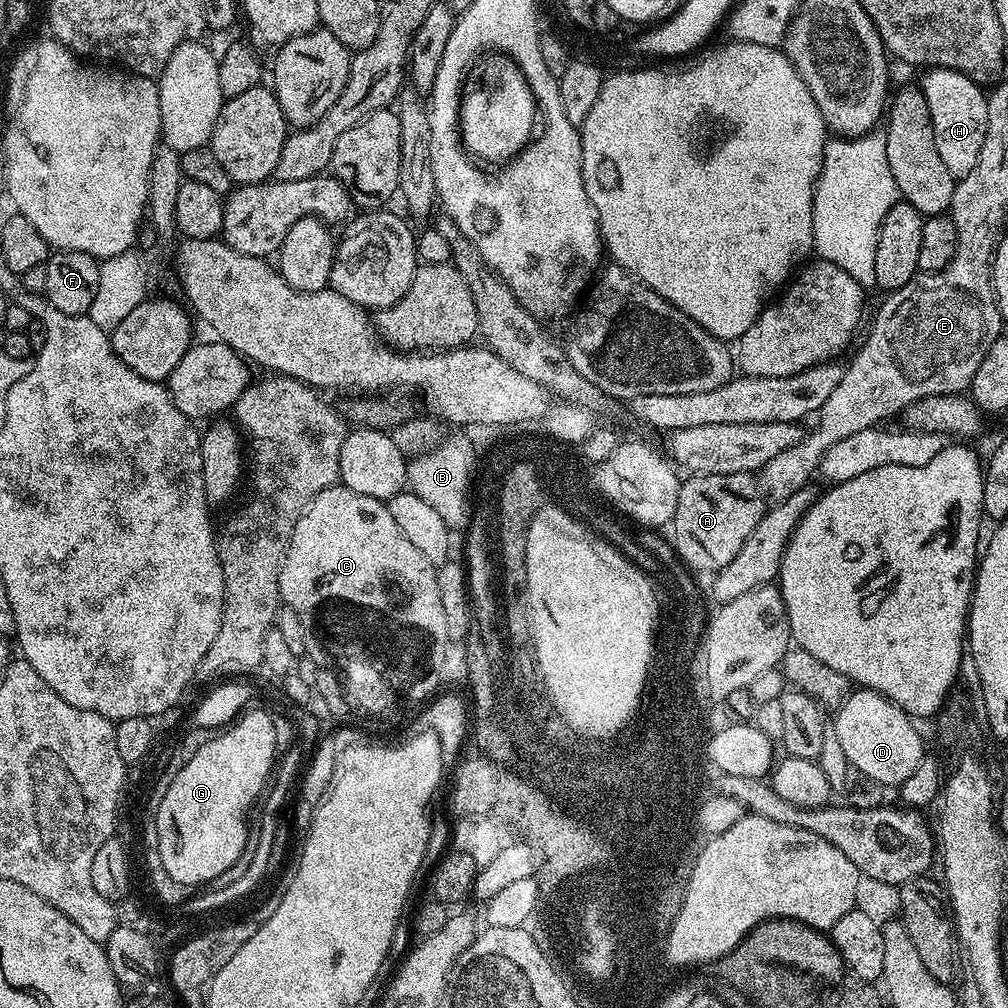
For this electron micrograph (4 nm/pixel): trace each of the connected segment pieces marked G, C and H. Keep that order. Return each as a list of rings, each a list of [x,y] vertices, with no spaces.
[[[260,708],[250,711],[245,711],[235,722],[217,731],[212,742],[202,746],[189,761],[181,763],[176,768],[176,777],[170,783],[170,788],[158,801],[156,809],[160,809],[154,812],[158,851],[166,874],[174,882],[189,886],[207,885],[207,880],[216,880],[227,868],[234,867],[236,859],[244,852],[244,843],[248,840],[248,811],[256,799],[261,799],[278,760],[274,716]]]
[[[337,482],[310,501],[302,518],[298,518],[298,526],[294,526],[294,534],[290,534],[280,571],[280,599],[283,607],[294,610],[298,618],[308,620],[308,612],[316,608],[316,600],[324,600],[324,596],[348,596],[348,600],[360,600],[360,604],[384,608],[384,612],[392,612],[396,620],[420,624],[420,628],[428,628],[436,640],[444,640],[446,614],[442,611],[442,598],[438,595],[436,570],[437,565],[422,558],[406,534],[402,534],[385,501],[366,498],[366,494],[358,494]]]
[[[928,68],[925,71],[922,95],[926,106],[930,108],[930,122],[934,126],[934,146],[938,146],[938,155],[946,170],[957,178],[970,174],[978,162],[978,154],[982,150],[982,142],[986,138],[986,118],[990,114],[990,100],[985,89],[975,84],[969,76],[955,72],[949,68]]]

